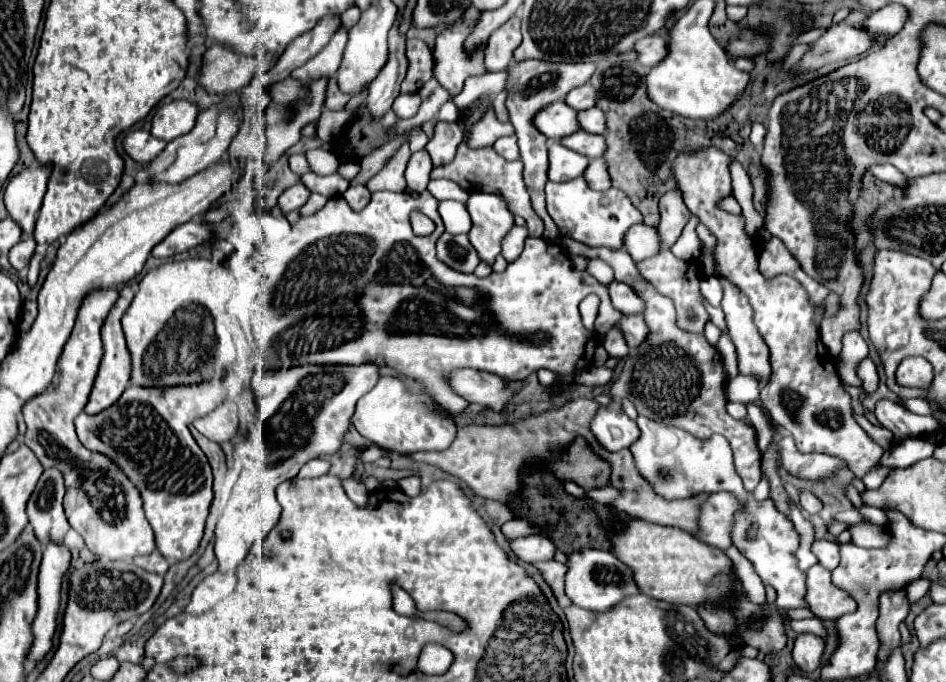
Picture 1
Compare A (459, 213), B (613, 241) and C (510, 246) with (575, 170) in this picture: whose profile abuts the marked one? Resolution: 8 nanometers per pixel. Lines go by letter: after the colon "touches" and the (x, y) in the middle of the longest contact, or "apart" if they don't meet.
A: apart
B: touches (565, 181)
C: apart

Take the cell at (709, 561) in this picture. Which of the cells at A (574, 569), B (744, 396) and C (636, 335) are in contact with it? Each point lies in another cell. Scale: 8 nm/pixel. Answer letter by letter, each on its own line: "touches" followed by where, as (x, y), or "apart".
A: touches (627, 567)
B: apart
C: apart

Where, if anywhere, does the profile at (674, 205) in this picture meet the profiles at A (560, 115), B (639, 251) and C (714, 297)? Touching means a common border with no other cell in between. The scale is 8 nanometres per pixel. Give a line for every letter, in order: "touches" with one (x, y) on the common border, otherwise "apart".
A: apart
B: touches (658, 237)
C: apart

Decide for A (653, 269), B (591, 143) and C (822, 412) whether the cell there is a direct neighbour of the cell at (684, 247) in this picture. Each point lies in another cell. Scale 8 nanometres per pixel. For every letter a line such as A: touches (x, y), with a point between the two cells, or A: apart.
A: touches (688, 260)
B: apart
C: touches (697, 217)

